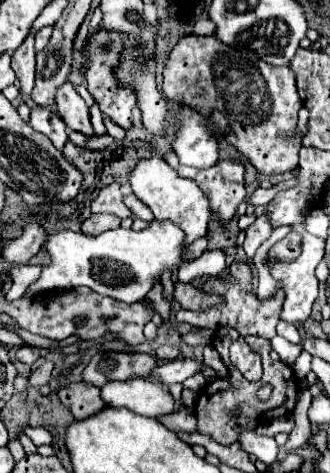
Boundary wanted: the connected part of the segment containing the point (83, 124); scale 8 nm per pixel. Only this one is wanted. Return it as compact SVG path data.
M63 83L57 89L55 105L57 105L59 117L65 121L67 127L81 131L85 135L93 135L93 127L89 121L89 109L71 83Z

